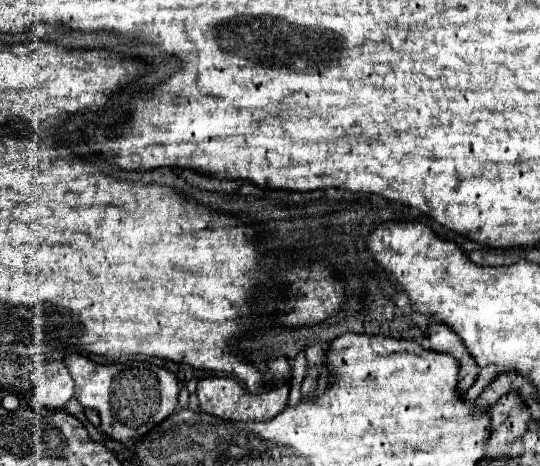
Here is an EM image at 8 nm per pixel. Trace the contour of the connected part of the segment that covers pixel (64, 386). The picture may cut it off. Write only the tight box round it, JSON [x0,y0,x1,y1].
[30,362,73,410]

